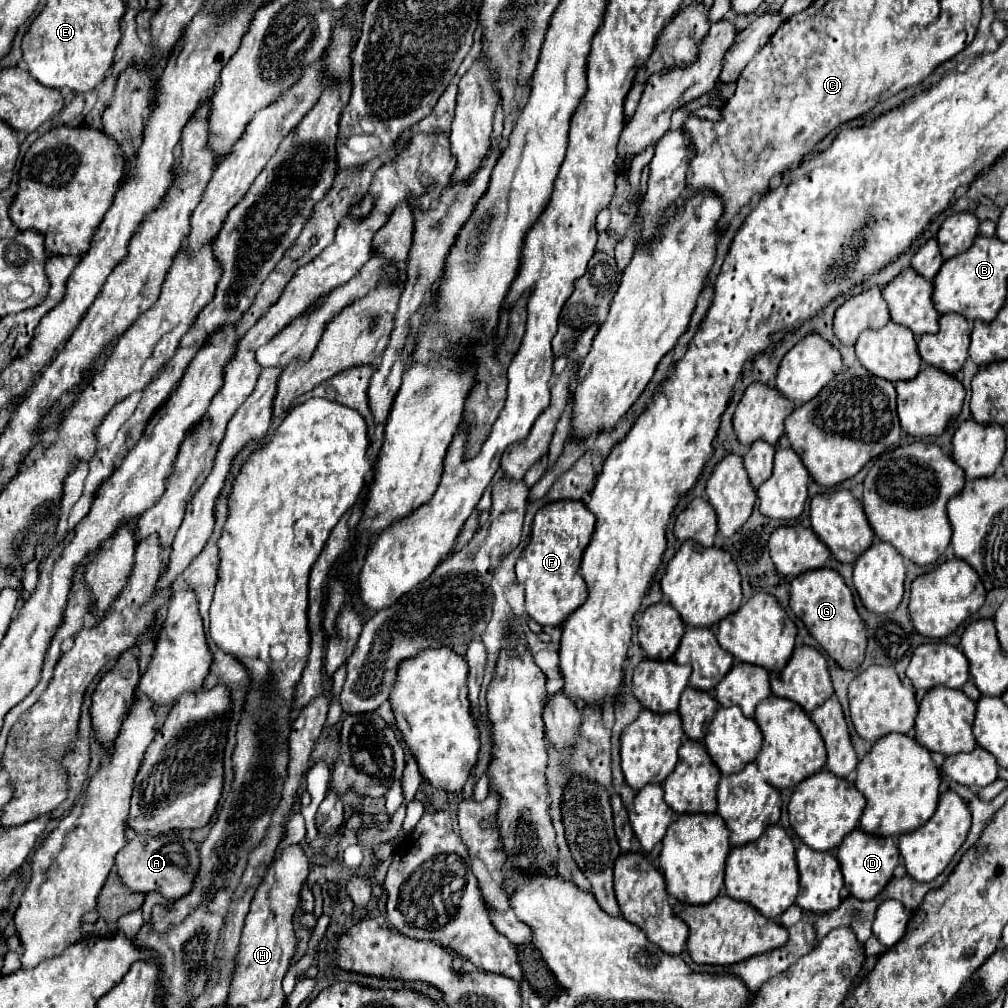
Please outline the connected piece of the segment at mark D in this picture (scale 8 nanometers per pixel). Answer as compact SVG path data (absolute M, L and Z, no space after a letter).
M855 829L839 845L837 859L841 863L845 887L851 891L851 895L859 901L869 901L893 879L893 869L899 865L899 849L893 837L873 837L871 833Z

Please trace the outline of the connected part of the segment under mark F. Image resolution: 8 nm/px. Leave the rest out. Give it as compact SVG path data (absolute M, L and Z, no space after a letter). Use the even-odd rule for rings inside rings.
M555 501L537 511L533 519L531 541L519 555L515 573L525 591L525 613L539 625L559 627L569 613L587 599L587 587L581 577L581 553L593 537L595 517L581 501Z

